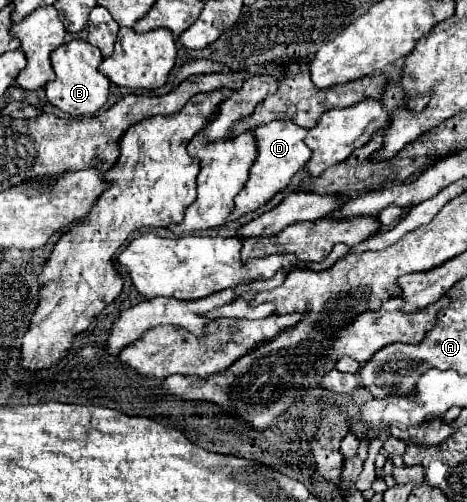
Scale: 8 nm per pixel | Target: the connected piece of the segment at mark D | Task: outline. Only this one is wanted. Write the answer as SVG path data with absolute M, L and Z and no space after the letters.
M273 120L265 126L255 128L259 154L257 154L255 164L249 170L249 180L247 180L245 188L235 198L235 208L227 220L237 220L239 216L243 216L247 212L257 210L267 200L271 200L271 196L275 196L279 190L283 190L289 184L293 174L297 170L301 170L311 158L311 148L305 144L305 136L307 136L307 128L301 128L289 120Z

